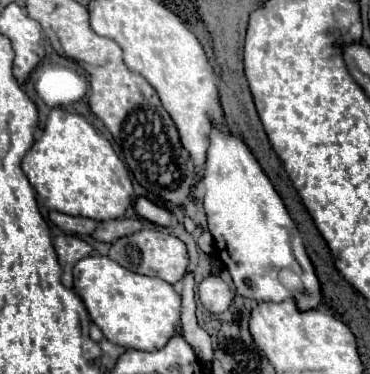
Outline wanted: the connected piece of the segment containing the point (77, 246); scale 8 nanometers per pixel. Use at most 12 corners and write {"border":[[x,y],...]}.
{"border":[[73,235],[53,241],[61,283],[73,289],[73,267],[93,253],[93,247]]}

